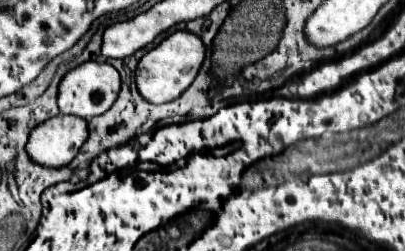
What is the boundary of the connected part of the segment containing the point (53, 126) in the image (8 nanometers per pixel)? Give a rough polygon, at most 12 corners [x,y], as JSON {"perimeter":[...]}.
{"perimeter":[[59,113],[29,133],[33,163],[73,161],[87,121]]}

